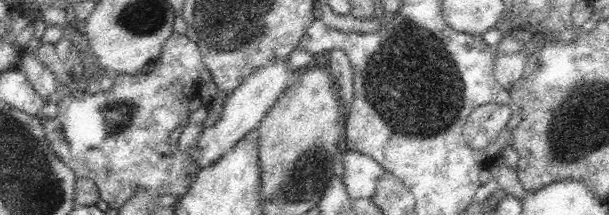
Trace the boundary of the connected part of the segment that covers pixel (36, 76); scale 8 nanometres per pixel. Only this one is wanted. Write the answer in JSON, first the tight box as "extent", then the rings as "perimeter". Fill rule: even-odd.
{"extent":[17,50,57,103],"perimeter":[[[31,50],[25,51],[25,55],[20,57],[17,66],[26,75],[35,92],[39,94],[47,103],[57,91],[56,79],[53,73],[47,69]]]}

